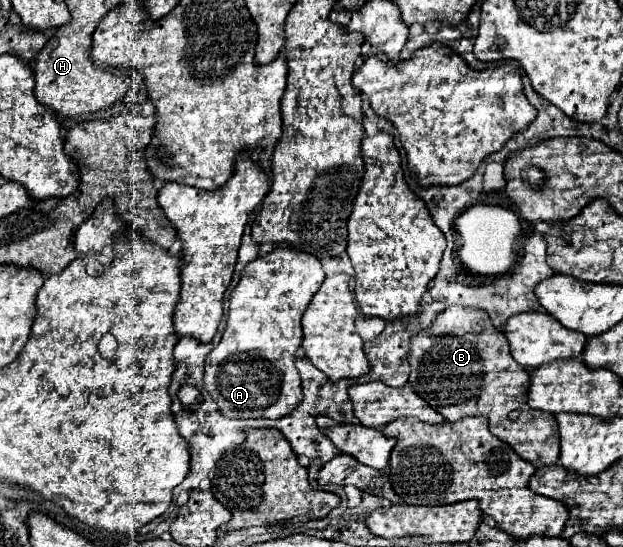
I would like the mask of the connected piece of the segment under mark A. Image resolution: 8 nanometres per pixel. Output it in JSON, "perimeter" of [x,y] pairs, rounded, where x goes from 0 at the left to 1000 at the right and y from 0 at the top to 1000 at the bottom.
{"perimeter":[[[443,452],[424,470],[408,473],[395,484],[395,499],[388,503],[379,528],[369,536],[369,569],[363,601],[356,609],[356,623],[337,642],[331,653],[331,682],[327,682],[327,711],[350,737],[350,748],[360,762],[369,766],[395,766],[395,762],[427,762],[449,766],[469,748],[475,748],[485,733],[482,682],[472,671],[472,645],[485,627],[485,594],[482,583],[501,550],[504,536],[514,528],[520,514],[520,492],[514,473],[472,459],[469,452]]]}

